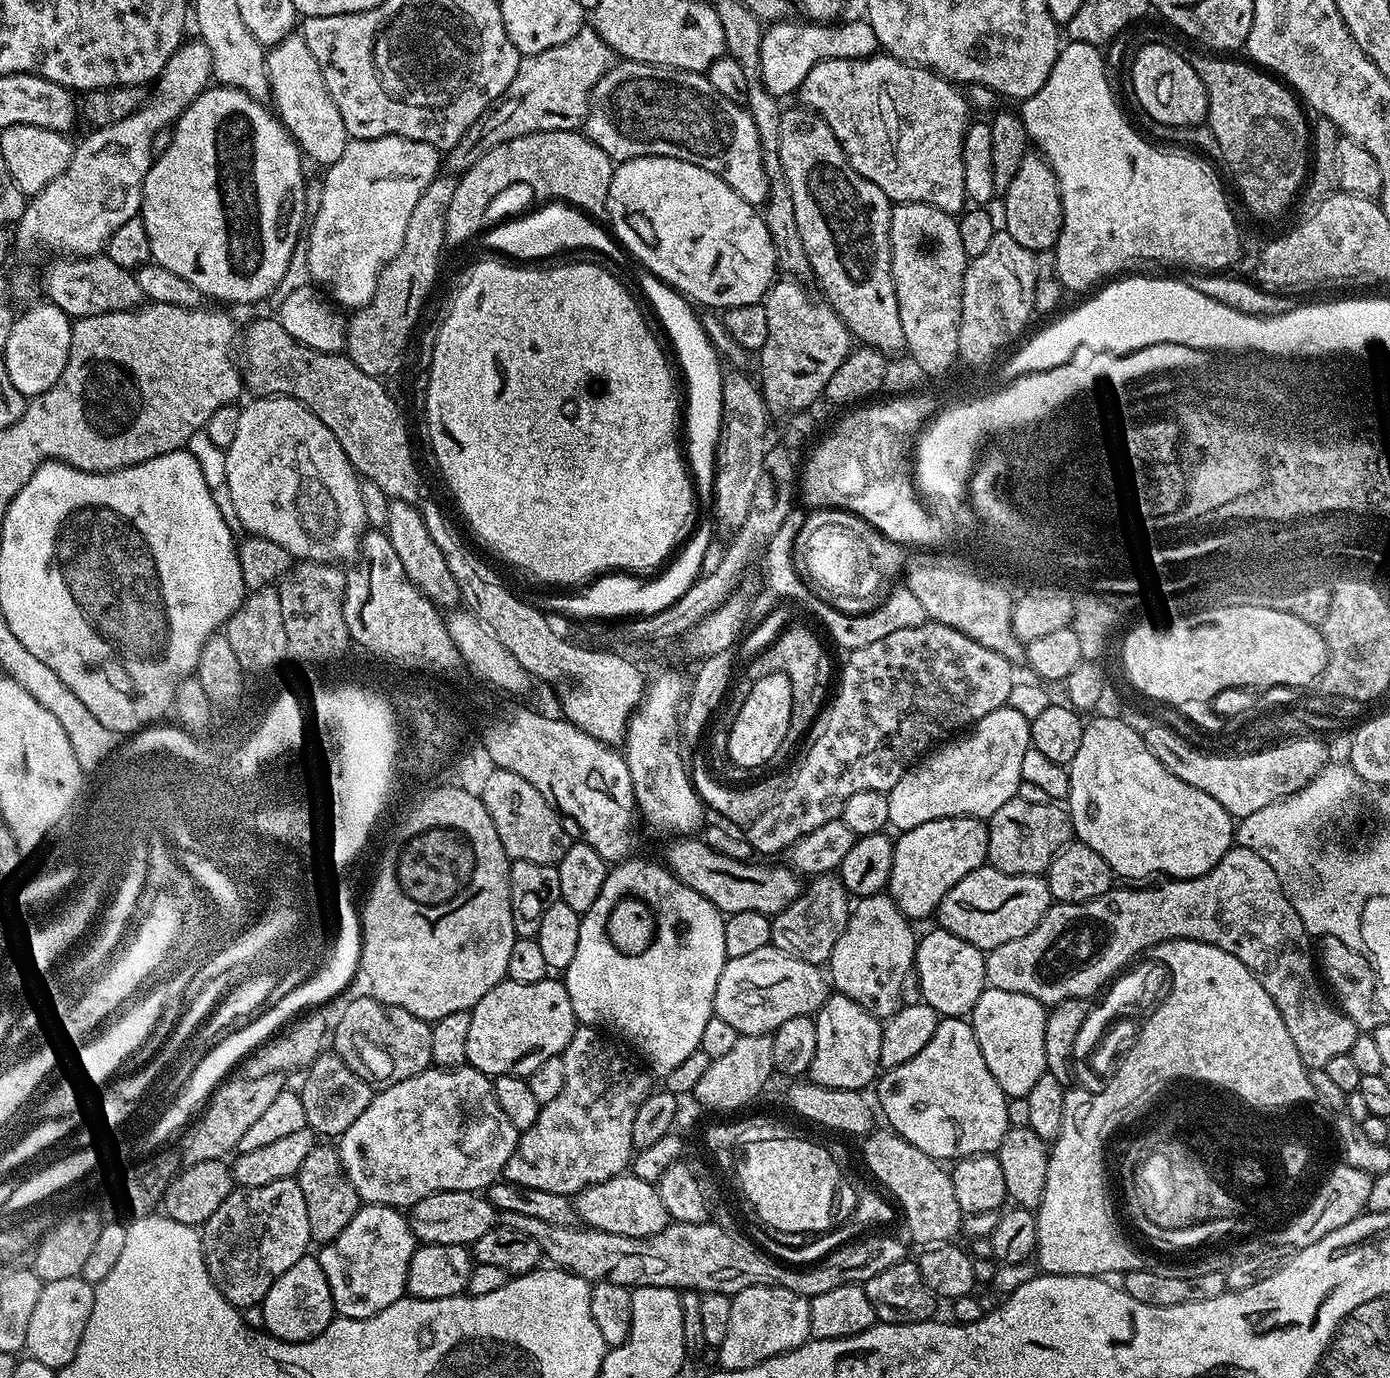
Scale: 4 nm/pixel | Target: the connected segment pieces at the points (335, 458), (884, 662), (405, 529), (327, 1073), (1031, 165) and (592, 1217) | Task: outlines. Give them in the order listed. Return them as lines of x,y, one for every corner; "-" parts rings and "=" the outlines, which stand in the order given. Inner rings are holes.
265,396
253,399
251,402
253,404
243,405
240,408
238,431
236,431
234,442
230,442
230,446
223,453
224,480
228,483
228,500
232,503
233,513
231,512
231,515
234,520
234,515
236,515
237,521
235,520
235,523
237,525
240,523
248,536
261,536
270,542
278,542
278,546
282,546
282,550
286,550
297,561
313,560
319,564
336,564
344,562
340,560
350,559
351,556
353,559
359,553
360,537
366,531
366,510
362,506
361,479
358,477
356,469
346,458
338,438
334,438
334,434
330,434
330,430
326,430
324,423
305,404
299,404
291,396
=
937,620
906,630
894,630
894,634
878,638
878,642
851,649
847,656
836,697
832,705
823,709
818,721
820,733
818,728
811,737
812,745
800,769
791,777
789,789
772,808
746,826
753,853
760,855
761,852
764,855
761,857
776,858
779,852
780,855
787,853
794,842
810,834
810,830
818,830
818,826
840,819
846,802
853,794
858,794
858,790
888,793
894,782
898,782
898,778
902,778
902,774
906,774
933,746
971,728
986,718
990,710
1005,707
1014,683
1011,661
=
389,499
383,531
387,532
390,543
394,545
398,559
414,586
418,586
418,590
422,590
422,594
441,609
455,609
461,603
458,582
454,582
450,566
446,566
441,550
438,550
434,538
430,538
430,530
426,530
424,515
420,513
419,507
407,504
405,500
=
325,1050
321,1052
303,1073
304,1081
298,1085
298,1091
302,1098
302,1111
306,1114
306,1125
320,1138
339,1138
350,1125
362,1115
362,1110
370,1106
374,1095
372,1085
367,1084
335,1051
=
1029,154
1022,158
1022,166
1018,166
1014,182
1010,182
1010,186
1002,193
1002,200
1004,200
1003,231
1008,232
1010,238
1018,242
1018,246
1026,246
1034,254
1055,249
1062,226
1062,202
1054,170
1043,156
=
621,1174
606,1182
583,1188
574,1197
576,1215
589,1228
597,1228
610,1234
646,1238
658,1234
669,1221
666,1206
658,1194
655,1183
643,1180
635,1174

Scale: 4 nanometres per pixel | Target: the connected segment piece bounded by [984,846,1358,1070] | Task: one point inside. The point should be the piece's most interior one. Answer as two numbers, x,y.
1078,949

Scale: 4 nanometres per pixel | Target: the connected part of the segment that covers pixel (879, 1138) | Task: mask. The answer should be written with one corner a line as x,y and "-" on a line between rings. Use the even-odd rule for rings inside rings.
884,1126
879,1128
863,1137
865,1166
881,1184
879,1187
893,1201
896,1199
900,1203
904,1220
908,1223
908,1232
920,1246
935,1246
951,1241
955,1237
952,1235
960,1228
962,1213
949,1169
941,1161
922,1154
918,1146
910,1146
910,1142
903,1140
897,1132

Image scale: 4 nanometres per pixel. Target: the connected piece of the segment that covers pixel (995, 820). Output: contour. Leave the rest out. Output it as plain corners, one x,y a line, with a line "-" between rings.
1017,798
1006,802
1006,806
989,816
986,823
987,863
1015,876
1044,876
1056,855
1074,840
1072,818
1067,807
1056,802
1026,802

